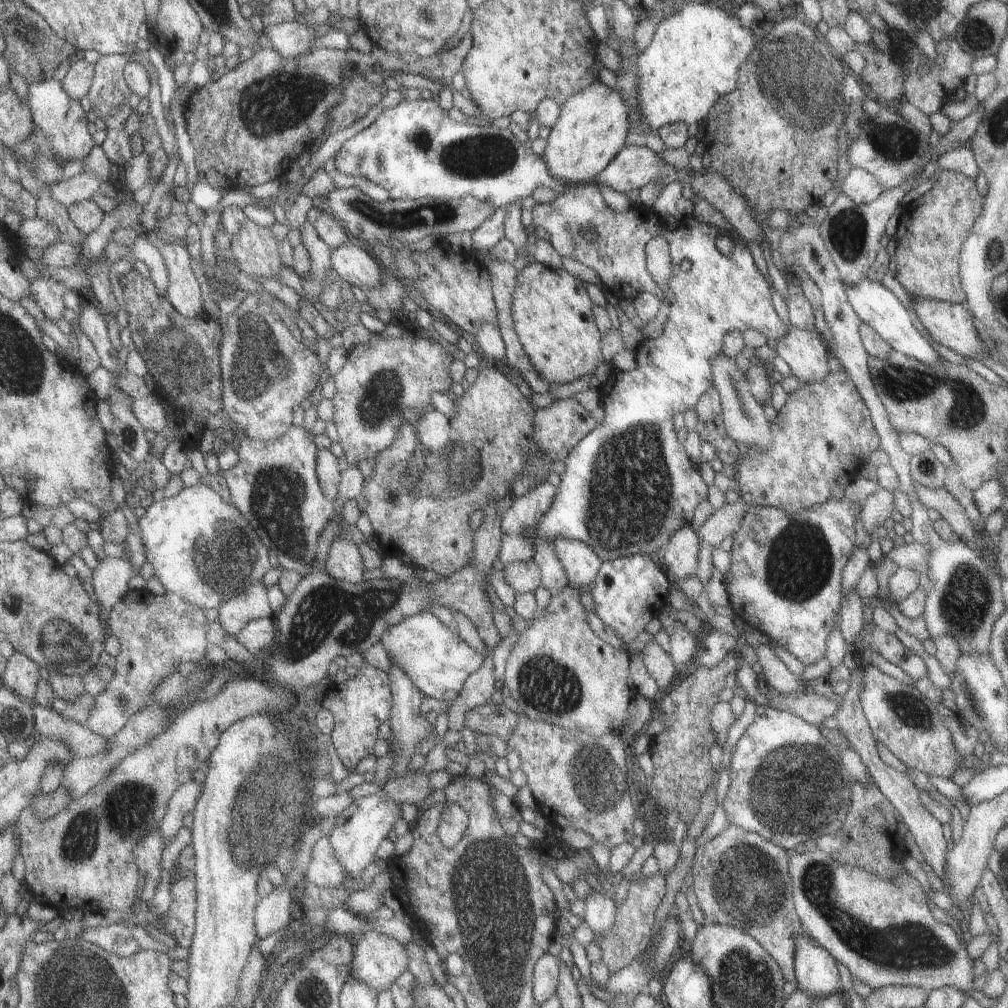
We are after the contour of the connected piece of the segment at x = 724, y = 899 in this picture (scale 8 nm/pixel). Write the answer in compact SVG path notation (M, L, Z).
M728 825L717 836L699 845L692 858L688 883L692 885L697 904L704 917L703 924L719 923L741 929L759 946L766 950L781 969L787 982L795 983L794 978L794 938L805 935L792 901L790 876L787 870L788 857L785 849L764 839L757 833Z

